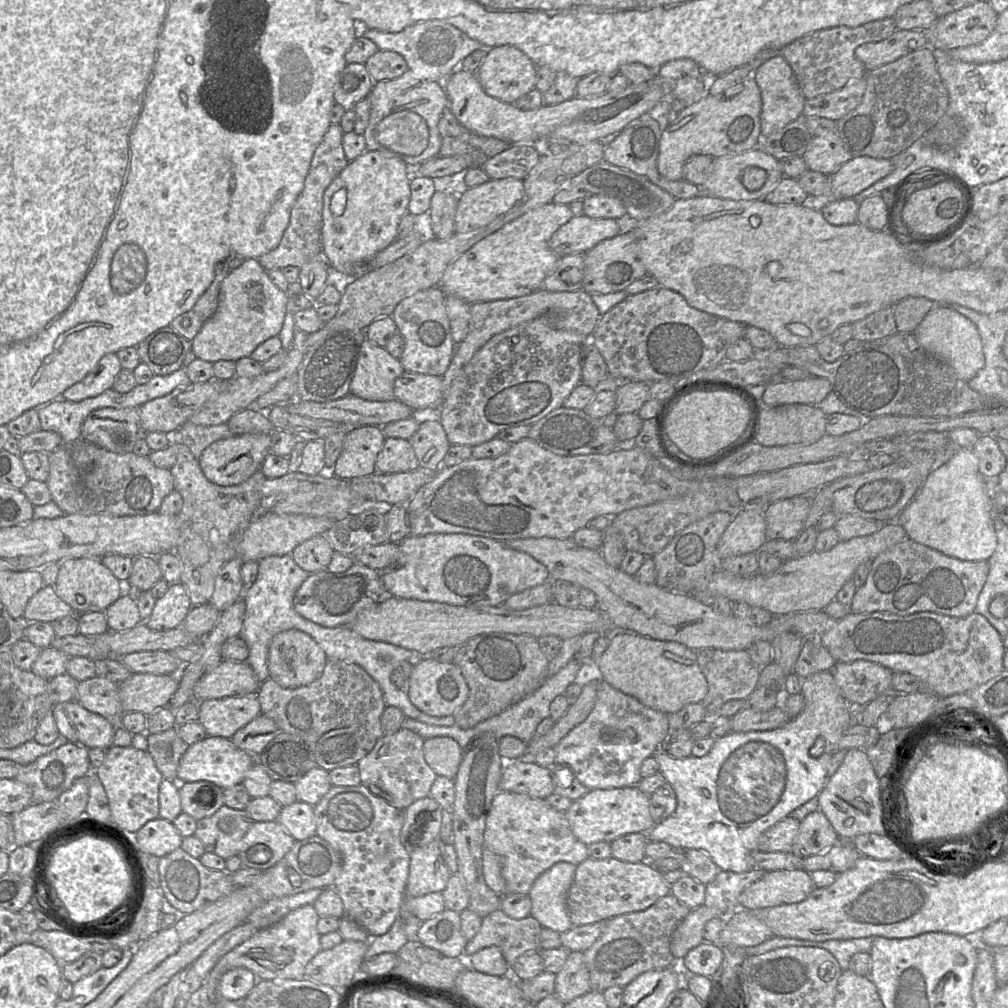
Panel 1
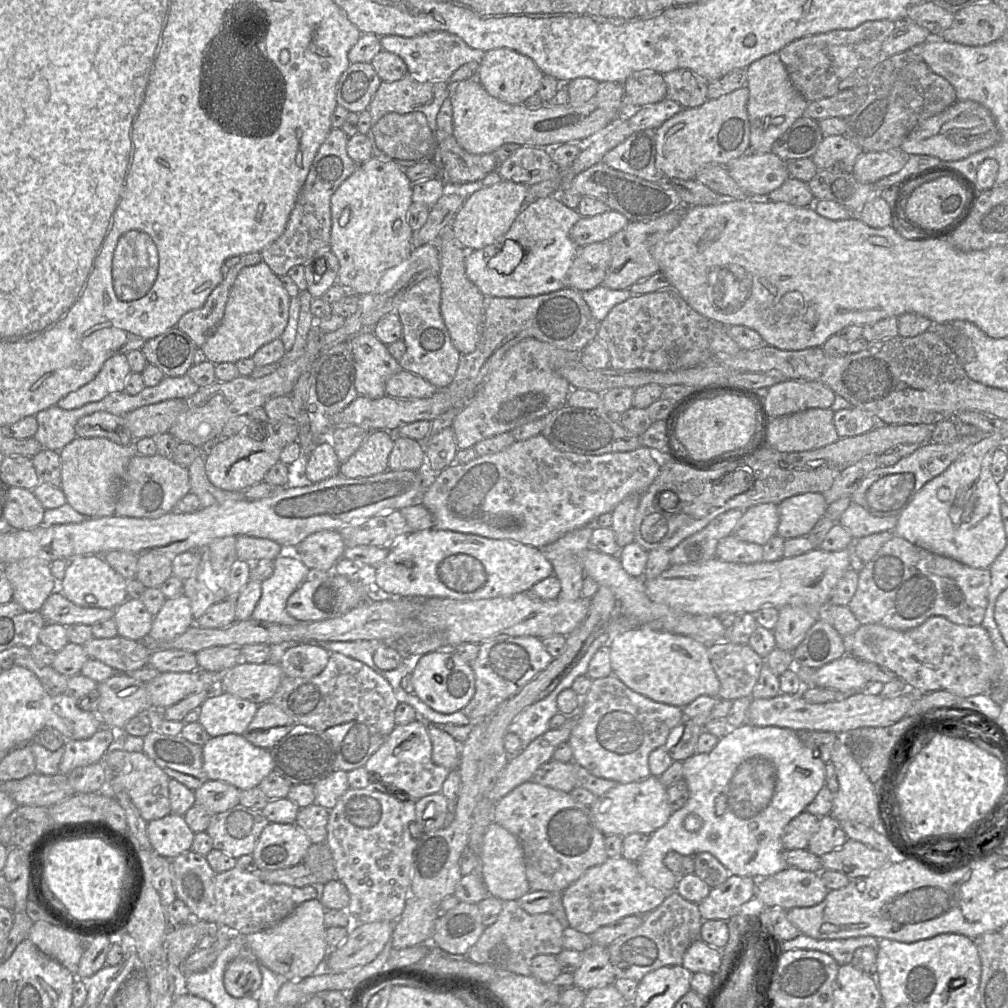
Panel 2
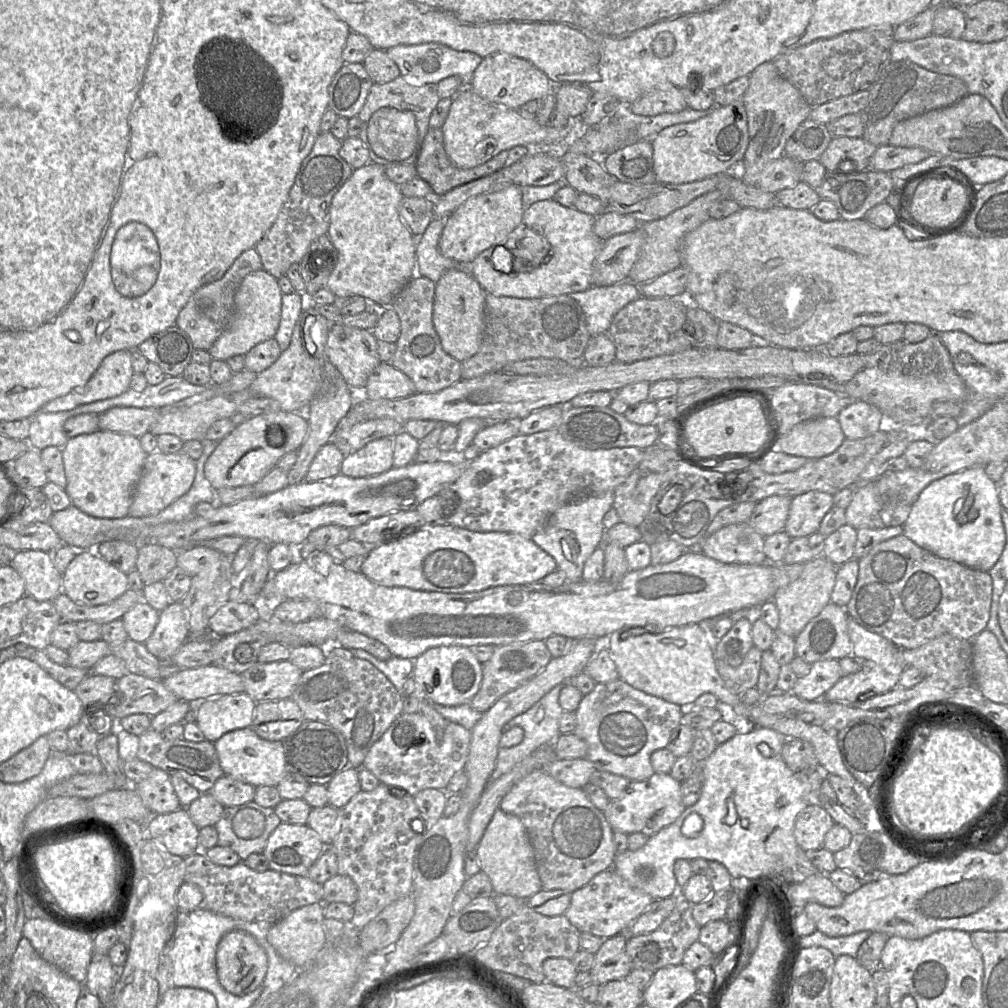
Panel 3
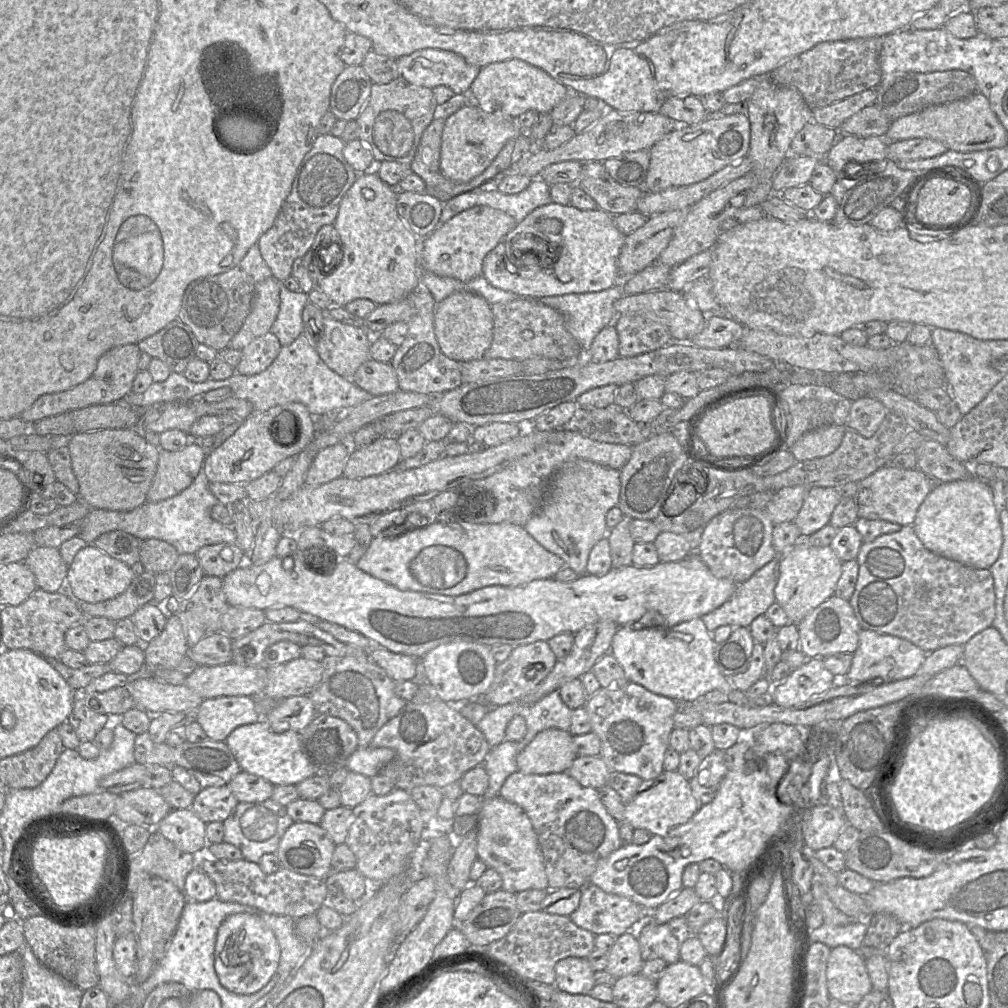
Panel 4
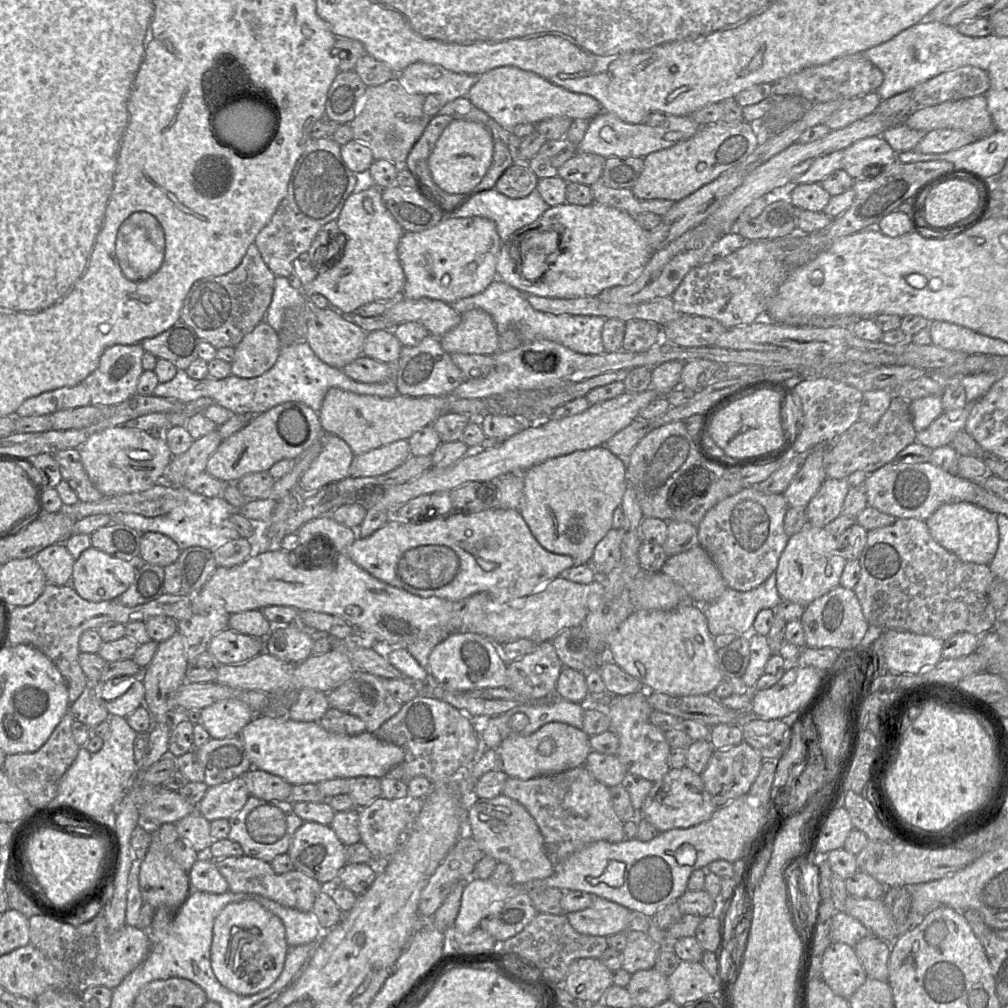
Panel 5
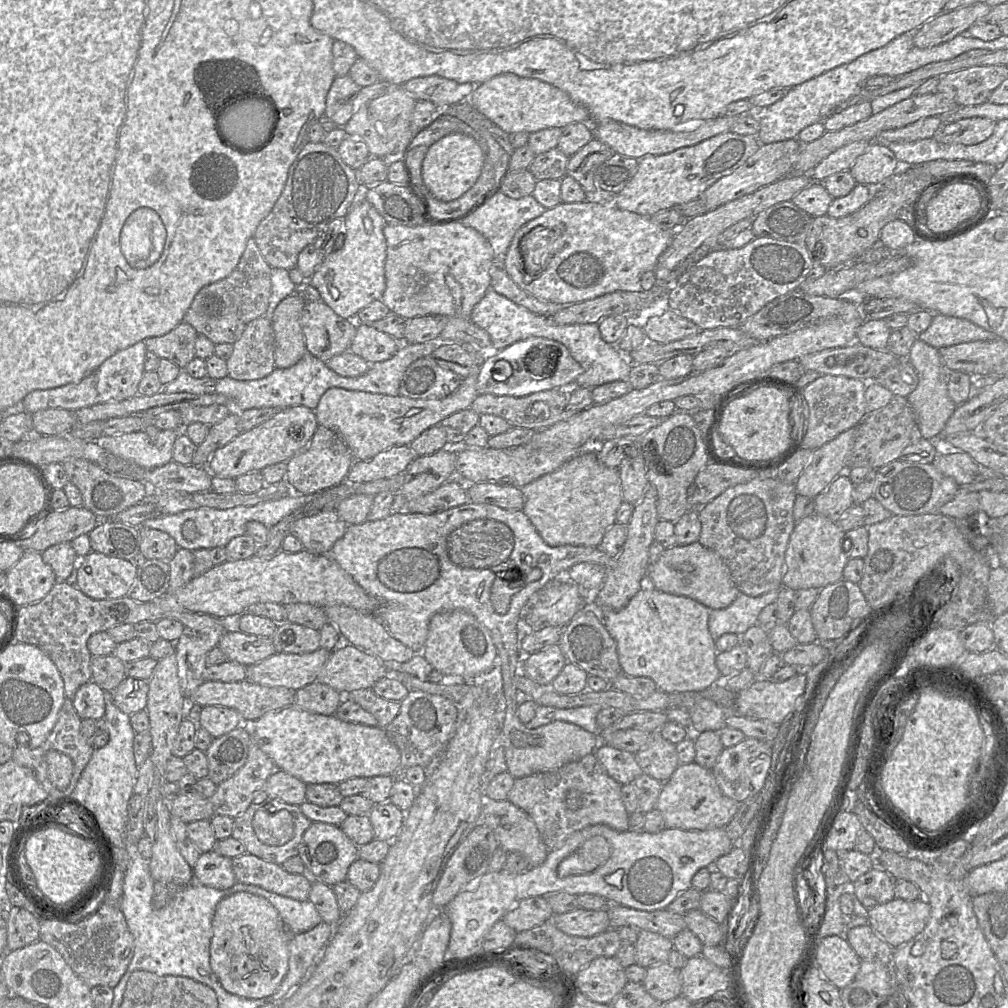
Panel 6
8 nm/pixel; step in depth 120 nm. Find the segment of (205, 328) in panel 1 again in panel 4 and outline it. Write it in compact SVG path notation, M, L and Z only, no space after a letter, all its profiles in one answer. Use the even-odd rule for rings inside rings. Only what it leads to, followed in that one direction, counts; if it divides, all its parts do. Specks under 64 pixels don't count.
M270 277L257 284L251 311L226 348L242 350L255 338L270 331L279 312L281 282Z

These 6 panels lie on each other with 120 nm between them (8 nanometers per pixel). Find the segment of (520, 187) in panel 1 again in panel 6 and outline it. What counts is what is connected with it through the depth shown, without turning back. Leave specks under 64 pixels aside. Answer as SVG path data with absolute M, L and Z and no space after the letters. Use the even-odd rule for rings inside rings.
M458 221L404 226L386 224L383 233L387 243L385 261L386 289L381 300L390 312L404 319L420 316L445 316L470 319L477 303L491 288L491 268L495 264L489 241L474 228Z

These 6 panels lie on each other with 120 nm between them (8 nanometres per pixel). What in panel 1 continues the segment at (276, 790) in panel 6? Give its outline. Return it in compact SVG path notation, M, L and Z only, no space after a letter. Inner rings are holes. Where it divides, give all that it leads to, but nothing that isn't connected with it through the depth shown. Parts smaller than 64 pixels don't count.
M209 781L179 782L182 813L196 821L213 815L225 805L224 789Z

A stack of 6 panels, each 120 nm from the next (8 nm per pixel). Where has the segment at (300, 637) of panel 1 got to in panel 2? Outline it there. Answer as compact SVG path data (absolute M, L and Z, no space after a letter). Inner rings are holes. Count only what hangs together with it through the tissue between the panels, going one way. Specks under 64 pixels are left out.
M299 643L285 651L280 667L285 677L310 678L325 669L329 656L330 652L318 644Z

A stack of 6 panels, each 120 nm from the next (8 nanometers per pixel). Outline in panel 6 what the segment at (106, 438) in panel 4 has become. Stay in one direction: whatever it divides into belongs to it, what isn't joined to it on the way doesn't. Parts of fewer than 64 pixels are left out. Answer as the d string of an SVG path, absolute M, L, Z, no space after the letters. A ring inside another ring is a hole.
M143 430L114 436L102 436L97 442L111 454L132 462L144 469L153 469L172 461L174 442L180 430L160 430L155 437L148 436Z

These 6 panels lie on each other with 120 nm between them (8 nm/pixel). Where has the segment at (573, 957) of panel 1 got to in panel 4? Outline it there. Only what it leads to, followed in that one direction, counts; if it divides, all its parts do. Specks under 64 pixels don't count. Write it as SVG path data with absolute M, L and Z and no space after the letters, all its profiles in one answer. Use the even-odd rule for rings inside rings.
M631 930L616 938L609 951L605 971L616 978L621 978L631 974L640 974L643 964L637 932Z

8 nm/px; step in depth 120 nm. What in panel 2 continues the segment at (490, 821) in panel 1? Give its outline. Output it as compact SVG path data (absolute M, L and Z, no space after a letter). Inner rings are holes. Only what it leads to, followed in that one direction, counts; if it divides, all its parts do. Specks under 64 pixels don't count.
M527 781L501 798L494 807L494 822L519 840L525 857L526 876L530 891L563 893L589 868L608 860L606 836L597 828L590 807L576 801L570 793Z

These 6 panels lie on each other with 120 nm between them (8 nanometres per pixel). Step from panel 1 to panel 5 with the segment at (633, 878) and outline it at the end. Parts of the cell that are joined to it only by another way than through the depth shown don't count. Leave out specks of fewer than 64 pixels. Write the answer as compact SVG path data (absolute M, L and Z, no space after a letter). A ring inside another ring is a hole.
M597 896L588 908L566 916L574 930L591 936L608 937L637 925L633 911Z

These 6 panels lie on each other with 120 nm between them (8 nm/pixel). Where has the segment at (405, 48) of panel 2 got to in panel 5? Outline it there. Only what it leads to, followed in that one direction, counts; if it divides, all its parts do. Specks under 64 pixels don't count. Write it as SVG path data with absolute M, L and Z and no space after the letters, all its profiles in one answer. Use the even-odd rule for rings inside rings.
M421 61L409 64L395 75L407 91L423 95L435 94L443 103L466 96L479 76L456 73L440 65Z

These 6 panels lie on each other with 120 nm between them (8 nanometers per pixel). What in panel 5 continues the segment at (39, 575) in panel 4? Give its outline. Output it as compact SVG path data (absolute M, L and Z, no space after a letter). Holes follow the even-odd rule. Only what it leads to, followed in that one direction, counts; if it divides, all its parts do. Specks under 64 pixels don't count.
M53 544L46 547L34 557L43 570L47 584L55 586L68 585L75 559L67 550L65 544Z

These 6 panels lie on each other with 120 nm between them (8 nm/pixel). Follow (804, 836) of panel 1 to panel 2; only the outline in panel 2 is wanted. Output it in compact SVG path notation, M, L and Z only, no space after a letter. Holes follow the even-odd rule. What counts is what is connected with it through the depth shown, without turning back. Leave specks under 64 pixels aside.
M829 814L819 818L818 830L810 838L806 849L820 857L841 847L847 840L839 821Z

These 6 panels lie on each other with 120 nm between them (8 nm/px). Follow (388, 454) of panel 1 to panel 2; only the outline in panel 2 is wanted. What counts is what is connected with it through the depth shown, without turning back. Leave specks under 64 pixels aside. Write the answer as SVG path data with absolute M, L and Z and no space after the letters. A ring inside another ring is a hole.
M393 432L393 434L395 439L388 459L388 469L392 471L424 469L425 452L422 442L397 436L396 432Z

